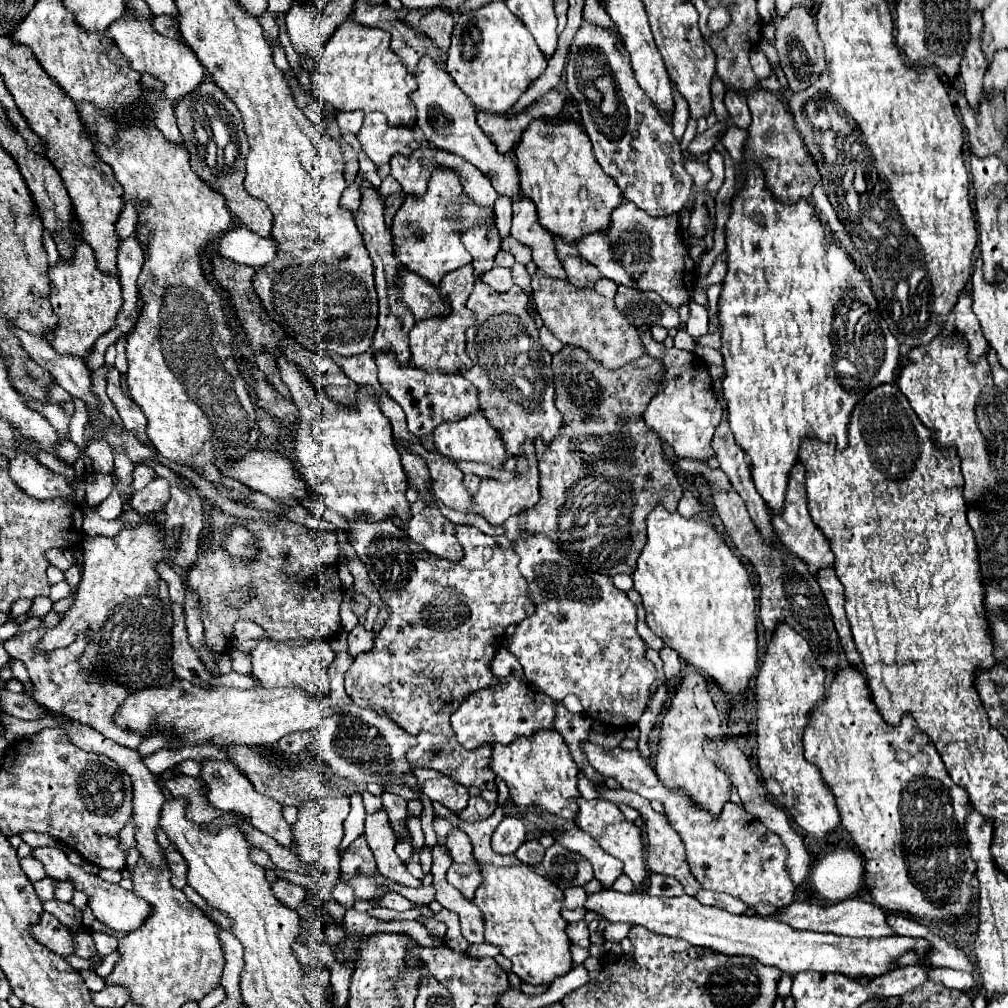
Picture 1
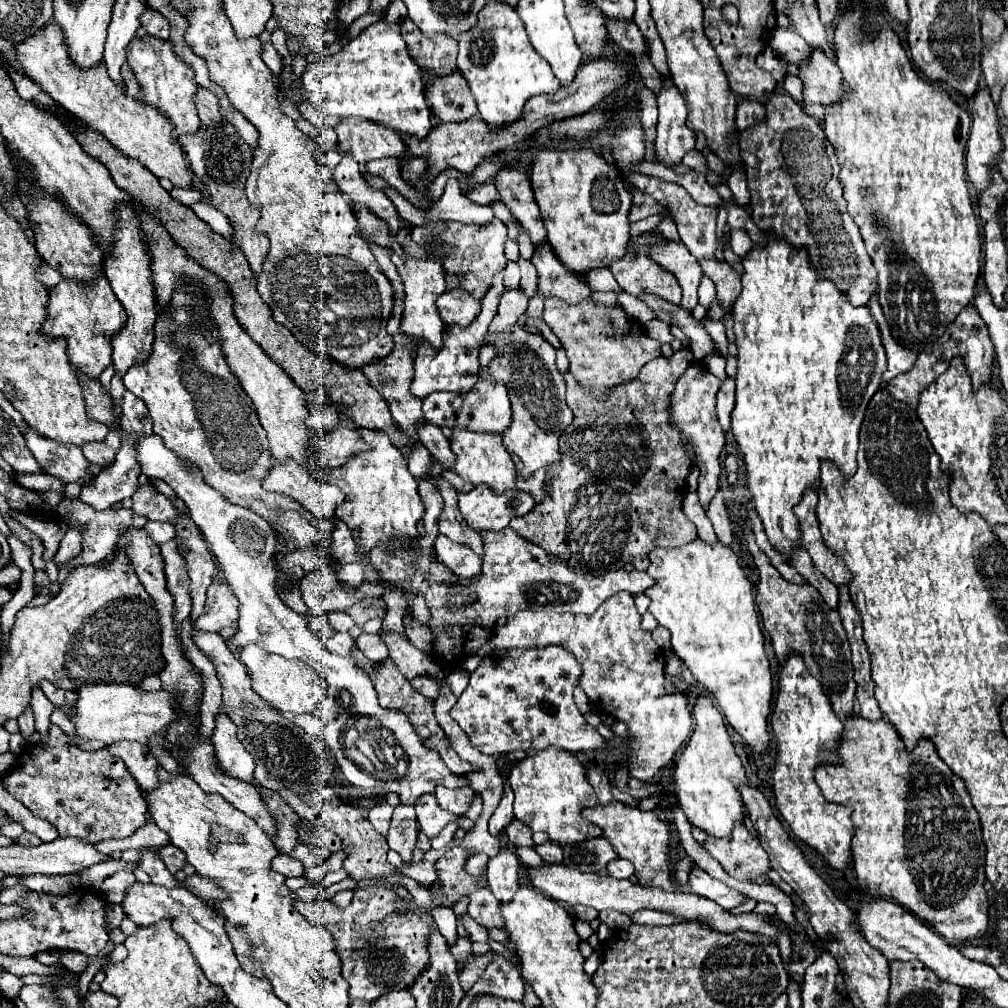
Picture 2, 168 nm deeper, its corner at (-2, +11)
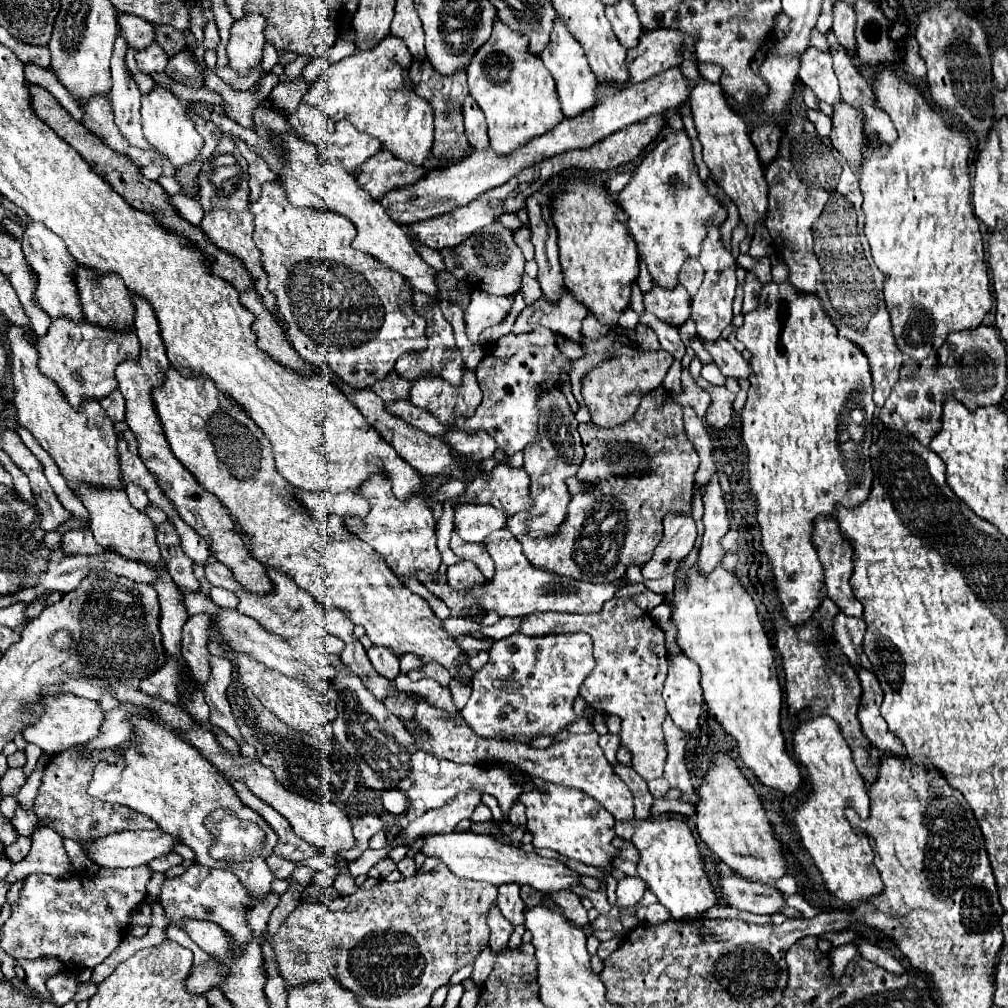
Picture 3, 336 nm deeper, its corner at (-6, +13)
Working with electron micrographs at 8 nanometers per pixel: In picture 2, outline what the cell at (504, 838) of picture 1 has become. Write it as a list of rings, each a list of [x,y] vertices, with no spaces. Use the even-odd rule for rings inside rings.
[[[501,849],[499,855],[489,859],[487,885],[499,901],[509,901],[519,885],[521,863],[511,849]]]

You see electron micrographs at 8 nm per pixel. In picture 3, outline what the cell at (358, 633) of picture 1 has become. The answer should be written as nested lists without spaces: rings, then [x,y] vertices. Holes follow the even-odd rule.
[[[371,647],[367,651],[371,663],[373,663],[373,669],[385,677],[385,679],[395,679],[399,675],[399,659],[391,653],[391,651],[385,651],[385,647]]]

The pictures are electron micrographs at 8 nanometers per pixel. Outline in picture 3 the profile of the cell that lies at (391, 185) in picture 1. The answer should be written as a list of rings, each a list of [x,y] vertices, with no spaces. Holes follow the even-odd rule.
[[[497,221],[489,227],[483,227],[481,231],[475,231],[469,239],[465,239],[465,243],[461,243],[461,247],[445,249],[441,251],[441,255],[447,271],[457,279],[467,281],[475,289],[487,291],[491,295],[511,295],[521,289],[525,257],[513,241],[513,231],[509,231]]]

